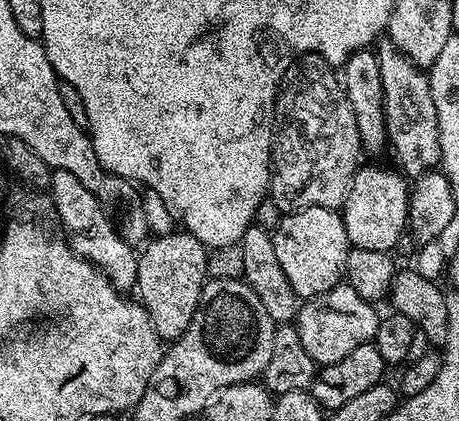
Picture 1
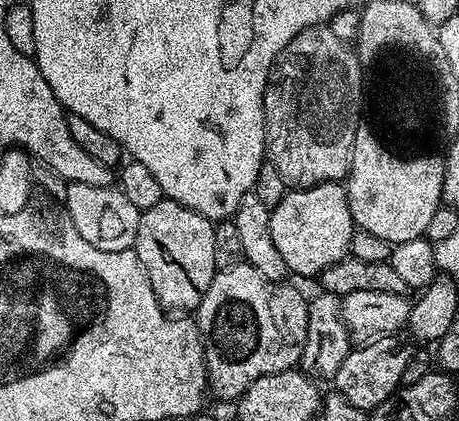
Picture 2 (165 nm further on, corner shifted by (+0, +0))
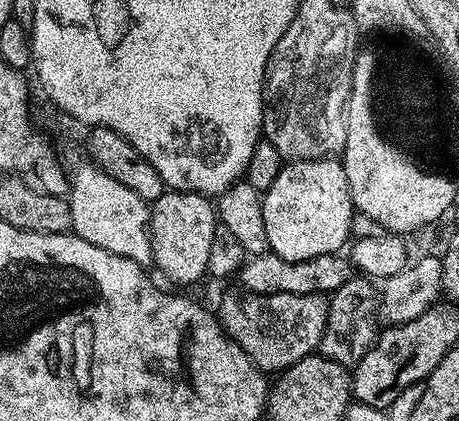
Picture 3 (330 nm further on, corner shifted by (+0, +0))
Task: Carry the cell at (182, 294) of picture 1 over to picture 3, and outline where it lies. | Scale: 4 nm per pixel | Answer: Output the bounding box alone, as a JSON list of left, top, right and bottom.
[148,190,218,284]

